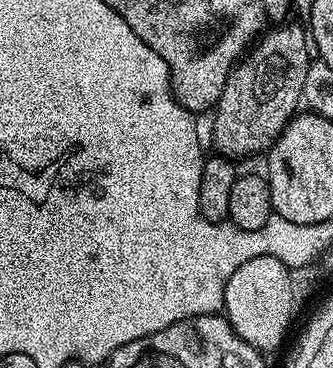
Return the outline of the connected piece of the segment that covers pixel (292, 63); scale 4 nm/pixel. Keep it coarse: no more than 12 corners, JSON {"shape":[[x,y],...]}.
{"shape":[[265,29],[216,101],[215,153],[263,155],[301,109],[310,34]]}

